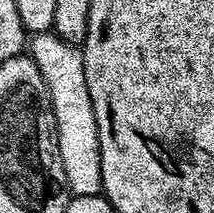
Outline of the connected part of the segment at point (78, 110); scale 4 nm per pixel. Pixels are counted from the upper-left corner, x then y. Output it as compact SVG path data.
M52 31L32 34L27 49L39 67L39 75L43 75L43 83L47 83L47 91L55 115L59 159L63 159L63 171L67 175L70 194L74 197L102 196L99 127L95 123L95 107L91 103L91 91L87 91L84 52L78 46L59 39Z

